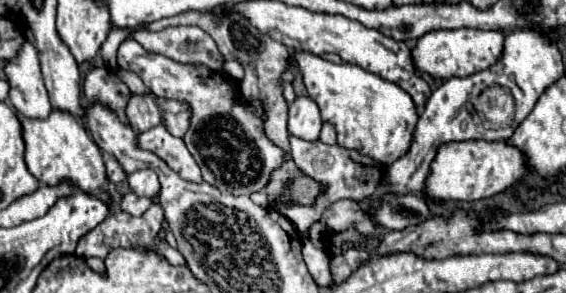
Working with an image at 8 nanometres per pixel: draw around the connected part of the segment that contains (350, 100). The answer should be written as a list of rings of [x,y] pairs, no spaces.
[[[295,51],[293,57],[301,69],[309,97],[319,105],[321,117],[335,125],[337,141],[343,147],[359,149],[383,165],[405,155],[417,123],[417,109],[401,87],[351,63],[329,63],[307,51]]]

